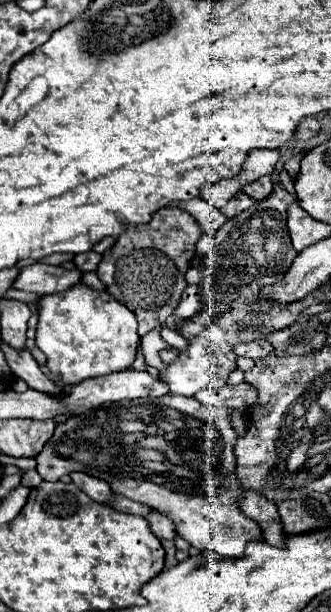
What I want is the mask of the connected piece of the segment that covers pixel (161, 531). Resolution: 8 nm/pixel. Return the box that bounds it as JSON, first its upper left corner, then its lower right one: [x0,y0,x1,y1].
[145,511,175,539]

